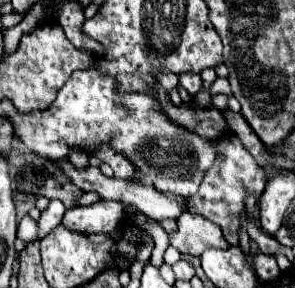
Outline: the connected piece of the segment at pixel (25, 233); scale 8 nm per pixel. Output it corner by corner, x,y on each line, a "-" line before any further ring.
24,216
18,224
18,238
20,240
34,240
36,238
36,222
30,216

